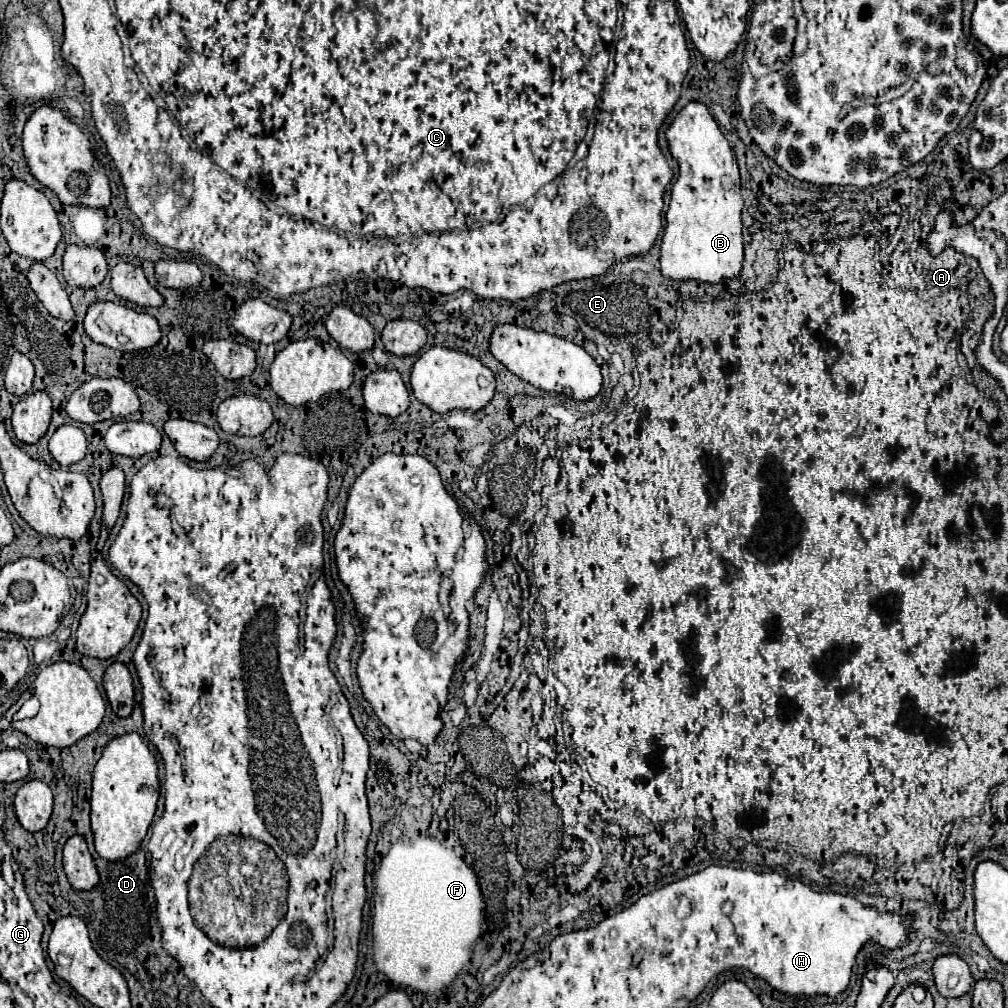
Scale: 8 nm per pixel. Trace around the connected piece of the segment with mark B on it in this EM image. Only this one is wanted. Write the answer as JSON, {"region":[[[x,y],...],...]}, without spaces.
{"region":[[[689,102],[671,122],[665,132],[669,152],[679,164],[679,176],[671,188],[671,202],[665,214],[665,230],[661,242],[661,274],[671,280],[695,280],[707,284],[719,284],[721,280],[735,278],[741,272],[743,262],[743,238],[741,238],[741,186],[739,168],[733,152],[713,120],[709,108],[701,102]]]}

